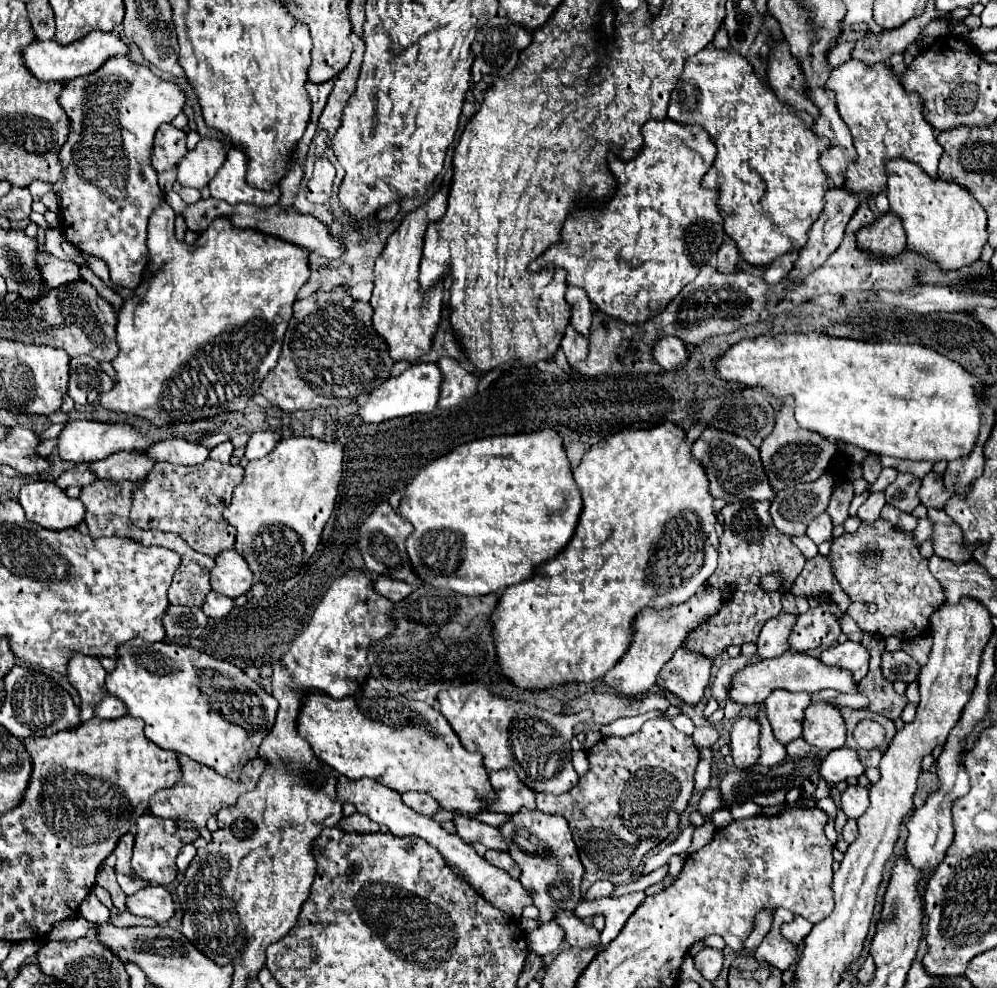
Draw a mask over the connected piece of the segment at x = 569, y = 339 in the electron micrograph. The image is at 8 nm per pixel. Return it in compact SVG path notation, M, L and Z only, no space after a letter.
M568 323L560 347L562 347L564 353L566 353L568 363L576 363L576 361L586 359L586 353L588 353L588 339L586 339L584 335L574 333L572 327L570 327L570 323Z

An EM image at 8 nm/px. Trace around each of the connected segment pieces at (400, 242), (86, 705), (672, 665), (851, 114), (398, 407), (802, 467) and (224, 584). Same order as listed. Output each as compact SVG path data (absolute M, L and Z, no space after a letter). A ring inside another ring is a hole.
M428 203L420 205L416 211L408 213L400 227L388 237L384 251L376 259L374 267L374 291L370 305L374 307L374 329L380 337L386 339L390 347L390 357L394 361L418 361L420 355L428 353L432 347L432 337L440 323L444 283L438 283L430 295L422 295L418 291L418 271L422 259L424 233L428 223L434 221L434 207Z
M72 655L68 663L68 679L78 689L82 705L80 705L80 719L88 721L94 717L96 705L108 695L106 691L106 669L100 665L98 659L86 655Z
M684 647L674 653L674 657L662 667L658 675L658 685L674 693L688 705L694 705L702 699L704 689L710 681L712 661Z
M850 59L832 69L826 89L836 93L840 117L852 133L858 153L856 161L852 161L844 173L844 187L848 191L868 191L874 195L876 191L886 189L886 163L896 157L914 161L922 165L930 177L938 177L938 161L944 149L924 117L924 101L918 93L908 93L888 65L878 63L878 67L866 67L866 63Z
M416 363L408 371L404 371L398 377L390 377L382 387L370 393L368 401L360 405L358 415L366 423L380 423L388 421L394 417L404 417L404 415L414 415L414 413L430 413L434 411L438 397L440 397L440 383L442 383L442 373L436 363Z
M790 397L784 401L782 409L776 415L774 431L762 441L758 451L760 451L760 459L764 465L766 477L770 481L770 487L774 487L774 491L782 491L784 487L792 487L796 483L808 483L808 481L818 479L828 469L828 463L836 455L838 447L818 433L798 427L794 419L794 403ZM804 443L814 443L814 445L804 445Z
M234 549L222 551L216 557L214 569L210 571L210 585L212 591L220 595L240 597L246 595L254 585L254 575L242 555L238 555Z

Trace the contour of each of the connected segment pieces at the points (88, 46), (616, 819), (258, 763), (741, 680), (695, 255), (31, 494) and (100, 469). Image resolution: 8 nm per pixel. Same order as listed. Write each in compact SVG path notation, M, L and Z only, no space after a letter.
M94 31L86 35L86 39L80 39L78 43L70 43L62 47L60 43L54 41L34 41L24 49L24 63L30 69L30 73L42 81L70 81L76 77L90 75L106 63L106 59L116 57L116 55L126 55L128 45L116 35L116 33L104 33L104 31Z
M656 717L642 725L642 729L628 737L602 737L588 749L588 771L580 775L576 787L564 795L536 793L536 805L542 813L562 815L574 835L574 843L580 853L580 861L586 867L582 881L582 893L598 879L608 879L614 885L628 883L632 873L640 865L642 857L656 847L670 831L678 827L680 815L686 809L694 791L694 769L700 761L700 753L692 743L692 737L680 733L670 719Z
M178 755L178 759L180 759L180 767L182 767L182 781L176 783L170 789L158 791L158 795L152 795L152 799L150 799L150 813L166 817L166 819L170 817L170 819L192 821L200 829L200 836L210 842L212 839L211 832L206 828L206 821L210 819L210 815L216 815L220 809L234 805L236 799L242 793L252 791L256 787L256 783L258 783L262 771L266 769L266 763L262 763L262 759L252 759L250 763L246 763L242 767L240 781L234 781L230 777L216 775L214 769L204 767L204 765L196 763L196 761L190 761L184 755Z
M788 651L786 655L780 655L774 659L762 659L754 665L744 667L742 671L738 671L732 679L732 687L730 687L728 697L734 699L736 703L742 703L742 705L762 705L766 695L770 695L776 689L786 689L792 693L798 693L798 691L816 693L822 689L834 689L838 693L850 693L850 695L860 693L860 687L854 681L854 677L850 675L850 671L846 671L842 667L824 665L818 657L810 657L806 653Z
M664 119L664 121L646 123L642 127L642 135L644 135L644 149L642 149L642 153L636 159L622 161L622 159L618 159L614 155L608 157L608 169L610 169L610 173L616 179L616 195L612 195L610 201L606 199L606 203L602 203L598 207L588 207L588 205L586 207L574 207L574 211L570 211L570 217L564 223L562 241L554 243L546 251L546 255L540 255L540 259L530 263L530 269L540 269L540 267L546 267L546 265L564 267L568 271L568 283L570 285L586 289L590 301L594 305L598 305L598 309L602 313L612 315L614 319L620 319L620 321L626 321L626 323L642 323L642 321L652 319L654 315L658 315L662 311L662 307L666 307L682 291L682 287L688 285L698 275L702 265L706 265L710 261L710 257L720 249L720 245L724 241L722 215L718 211L718 189L704 189L702 187L702 177L706 175L706 171L710 169L710 165L716 159L716 145L712 143L712 139L704 131L704 127L698 127L696 123L694 125L684 125L684 123L674 123L672 119Z
M32 481L20 489L18 497L26 519L44 527L62 531L68 527L78 527L84 521L86 509L80 499L68 497L52 481Z
M120 451L108 459L90 463L92 471L100 479L108 481L144 481L152 471L156 459L148 457L144 451Z

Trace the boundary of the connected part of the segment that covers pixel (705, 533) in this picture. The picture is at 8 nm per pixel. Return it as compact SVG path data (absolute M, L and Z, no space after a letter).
M662 423L662 427L652 427L646 431L622 431L618 435L608 437L606 441L592 445L590 451L584 455L582 463L574 469L574 479L580 487L582 501L584 501L584 509L582 509L574 537L570 539L570 543L558 557L536 567L536 573L532 579L522 581L518 585L510 585L502 593L498 607L492 615L494 641L496 641L498 661L502 665L502 675L508 677L510 681L514 681L520 689L546 689L546 687L554 687L554 685L562 685L562 683L590 683L590 681L606 675L606 671L610 671L610 667L614 667L614 663L618 663L618 659L628 651L628 647L632 643L634 615L638 611L642 611L648 605L656 607L656 609L664 609L670 605L684 603L686 599L690 599L694 593L698 593L706 585L706 579L714 573L714 569L718 565L716 513L714 513L712 495L708 489L708 475L706 475L704 467L694 459L692 443L686 441L686 433L678 425Z

